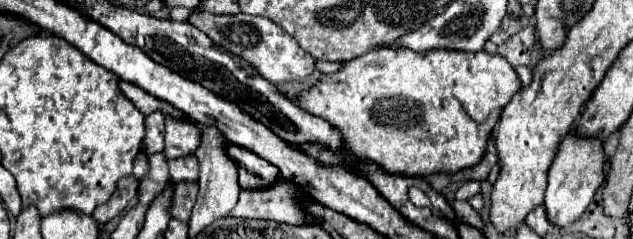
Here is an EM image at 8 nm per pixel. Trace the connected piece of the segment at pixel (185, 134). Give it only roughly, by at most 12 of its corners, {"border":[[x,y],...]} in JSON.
{"border":[[166,117],[164,155],[194,153],[200,129],[190,119]]}

